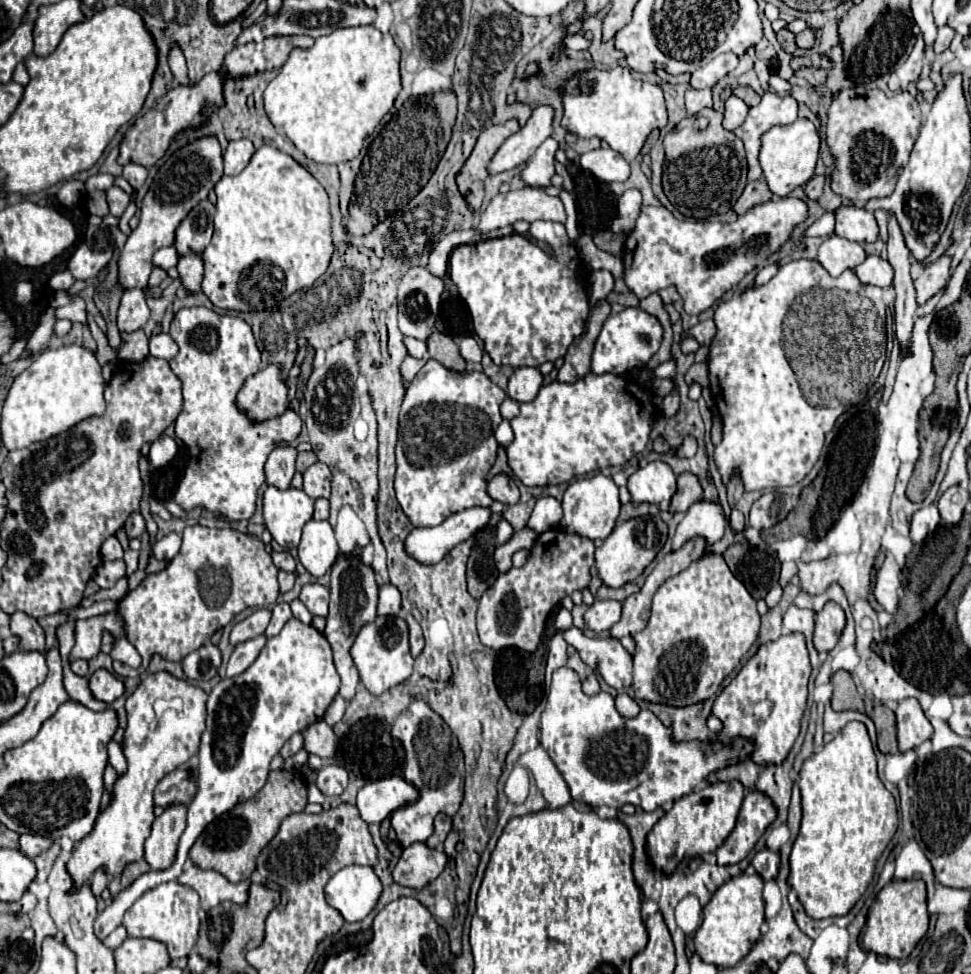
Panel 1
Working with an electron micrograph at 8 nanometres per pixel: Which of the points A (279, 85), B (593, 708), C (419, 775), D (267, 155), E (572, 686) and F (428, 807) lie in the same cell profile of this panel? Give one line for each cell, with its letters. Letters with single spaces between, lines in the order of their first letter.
A
B E
C F
D

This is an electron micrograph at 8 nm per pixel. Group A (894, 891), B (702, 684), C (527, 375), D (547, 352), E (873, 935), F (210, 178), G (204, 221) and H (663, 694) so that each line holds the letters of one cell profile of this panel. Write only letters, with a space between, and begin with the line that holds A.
A E
B H
C
D
F
G

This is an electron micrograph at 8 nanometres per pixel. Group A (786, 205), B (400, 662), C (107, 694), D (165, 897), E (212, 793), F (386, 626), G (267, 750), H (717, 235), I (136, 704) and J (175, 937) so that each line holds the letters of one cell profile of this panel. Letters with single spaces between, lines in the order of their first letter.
A H
B F
C
D J
E G
I

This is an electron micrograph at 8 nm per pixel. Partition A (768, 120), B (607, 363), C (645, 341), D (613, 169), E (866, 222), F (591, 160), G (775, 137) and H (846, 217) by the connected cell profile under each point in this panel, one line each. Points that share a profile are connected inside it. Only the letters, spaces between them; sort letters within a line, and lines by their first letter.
A
B C
D F
E H
G

